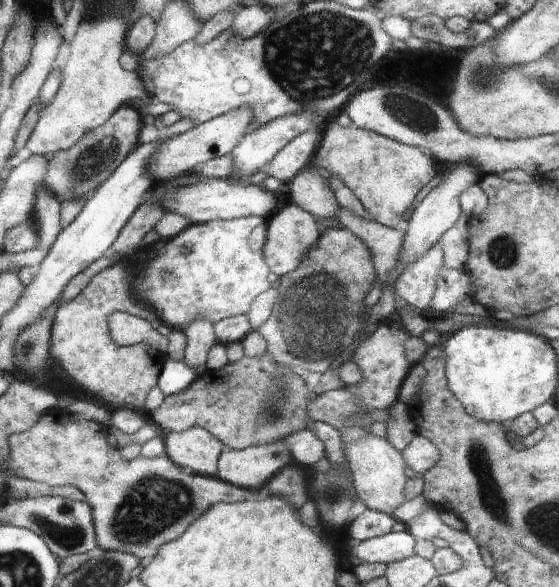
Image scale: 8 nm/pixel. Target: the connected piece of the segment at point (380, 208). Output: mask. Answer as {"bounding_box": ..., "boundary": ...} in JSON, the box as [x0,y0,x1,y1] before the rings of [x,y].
{"bounding_box":[311,121,438,230],"boundary":[[[336,121],[331,123],[322,135],[311,160],[314,160],[317,166],[327,169],[328,173],[338,175],[362,201],[364,208],[373,216],[374,220],[395,230],[404,229],[419,197],[437,179],[438,174],[433,166],[435,160],[416,146],[400,143],[375,131],[354,125],[343,127]]]}

